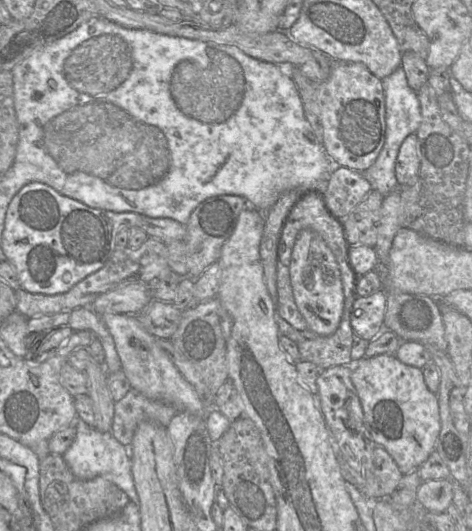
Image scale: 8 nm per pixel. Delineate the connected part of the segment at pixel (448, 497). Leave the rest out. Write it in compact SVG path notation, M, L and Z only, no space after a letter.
M452 479L423 481L417 491L417 503L426 511L445 512L454 496Z

